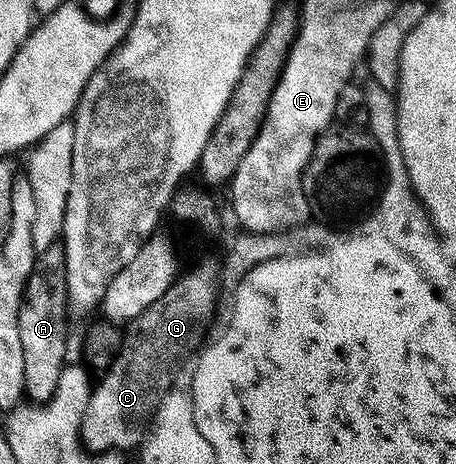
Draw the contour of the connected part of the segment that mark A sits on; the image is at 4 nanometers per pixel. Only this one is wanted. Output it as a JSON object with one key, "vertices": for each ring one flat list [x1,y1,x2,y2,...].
{"vertices":[[58,243,47,247,47,251,37,253,31,275,25,284,25,298,21,301,19,311,19,340,23,343,23,383,25,397,33,403,44,403,55,395,55,387,59,387,59,375,65,370,67,358,65,352,69,349,69,284,65,274,65,247]]}

